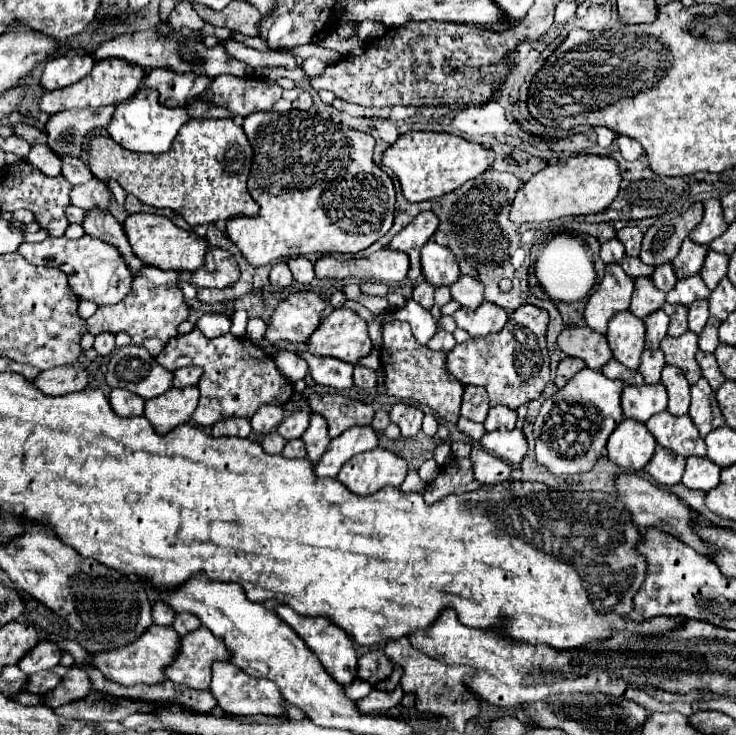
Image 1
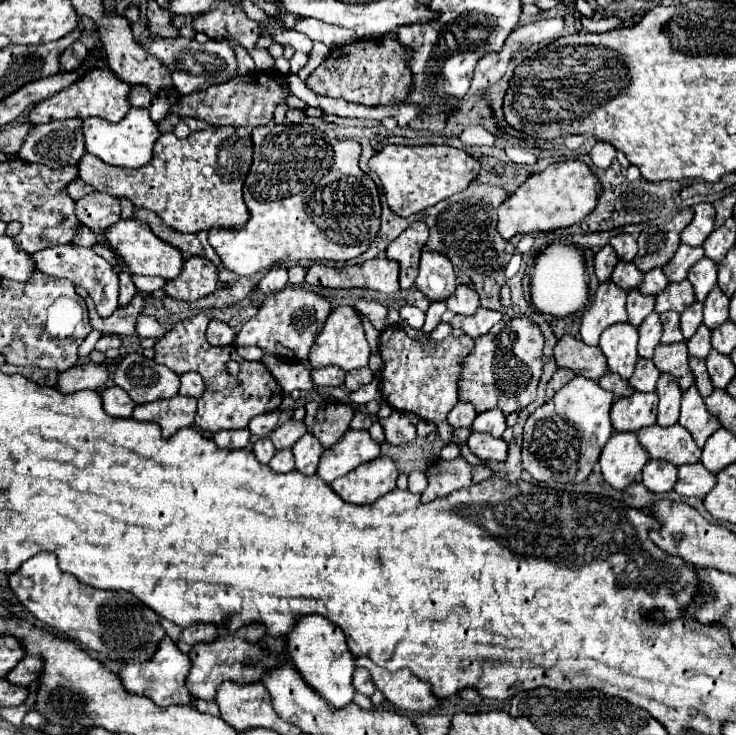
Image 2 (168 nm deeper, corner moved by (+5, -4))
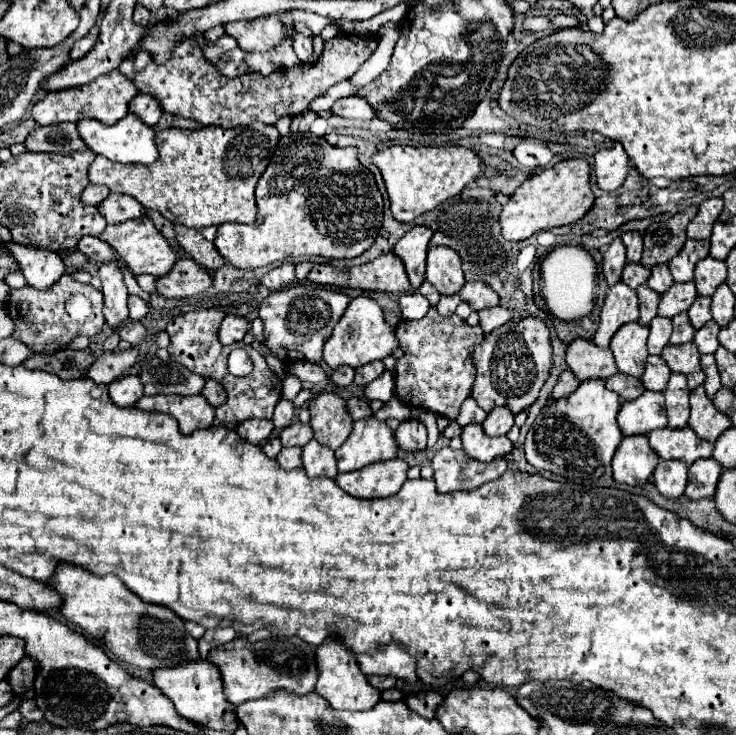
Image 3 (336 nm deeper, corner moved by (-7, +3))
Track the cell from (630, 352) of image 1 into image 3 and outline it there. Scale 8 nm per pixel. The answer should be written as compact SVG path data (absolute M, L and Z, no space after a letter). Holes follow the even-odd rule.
M626 323L624 327L620 327L620 331L616 331L610 349L614 353L620 373L642 377L648 357L646 339L648 339L648 327L640 323Z

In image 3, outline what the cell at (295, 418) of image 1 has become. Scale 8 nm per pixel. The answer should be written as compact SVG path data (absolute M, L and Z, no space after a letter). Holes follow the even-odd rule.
M294 421L292 425L288 425L288 427L284 427L280 431L282 447L292 447L292 445L304 447L312 437L314 437L312 435L312 427L306 425L306 423L300 423L300 421Z

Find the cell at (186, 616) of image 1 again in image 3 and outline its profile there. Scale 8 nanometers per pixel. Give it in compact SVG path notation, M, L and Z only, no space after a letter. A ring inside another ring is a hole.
M214 627L214 629L206 629L206 633L198 639L198 651L202 657L208 655L210 649L220 647L228 641L232 641L236 637L236 631L232 627Z

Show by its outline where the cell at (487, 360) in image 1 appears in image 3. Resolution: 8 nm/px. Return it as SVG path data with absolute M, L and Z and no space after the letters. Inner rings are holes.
M538 317L508 321L506 325L488 333L472 357L476 367L472 397L476 403L484 411L492 411L494 407L504 405L512 413L520 413L538 399L538 393L550 375L552 345L548 325Z

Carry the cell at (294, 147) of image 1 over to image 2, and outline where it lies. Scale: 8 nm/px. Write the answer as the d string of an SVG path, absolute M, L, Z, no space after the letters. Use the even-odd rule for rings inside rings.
M314 118L302 126L276 124L252 130L254 162L244 182L244 202L250 220L244 228L208 232L208 242L220 256L226 270L238 276L252 276L262 268L286 260L336 260L346 262L368 250L380 230L380 200L378 188L368 174L358 166L360 144L356 140L332 138L332 130L322 118Z

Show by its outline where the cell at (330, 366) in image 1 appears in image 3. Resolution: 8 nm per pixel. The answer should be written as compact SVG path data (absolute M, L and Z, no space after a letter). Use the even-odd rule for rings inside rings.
M340 365L340 367L336 367L334 371L332 371L332 381L338 385L338 387L348 387L350 383L352 383L352 379L354 379L354 369L352 367L348 367L348 365Z

